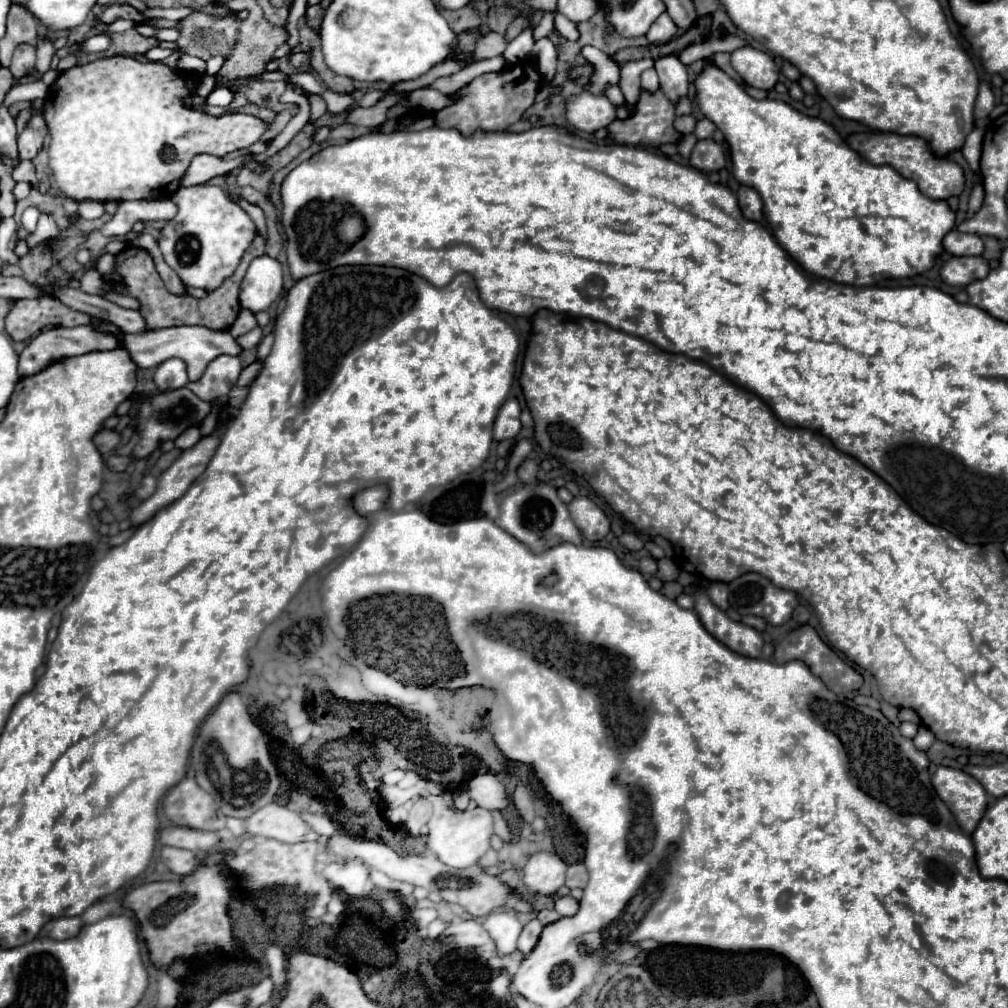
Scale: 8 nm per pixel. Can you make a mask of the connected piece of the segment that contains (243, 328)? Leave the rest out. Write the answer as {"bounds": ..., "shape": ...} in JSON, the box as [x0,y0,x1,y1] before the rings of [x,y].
{"bounds":[231,309,257,337],"shape":[[[241,309],[235,325],[231,327],[231,335],[233,337],[241,337],[245,333],[249,333],[253,327],[257,327],[257,319],[255,319],[255,313],[251,313],[249,309]]]}

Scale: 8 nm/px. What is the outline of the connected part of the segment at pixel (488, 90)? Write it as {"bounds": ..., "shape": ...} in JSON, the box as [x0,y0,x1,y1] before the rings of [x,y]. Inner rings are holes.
{"bounds":[435,63,539,135],"shape":[[[521,63],[499,73],[485,73],[471,81],[467,87],[459,89],[459,99],[455,105],[435,113],[439,127],[459,127],[463,135],[471,131],[505,131],[509,125],[517,123],[521,115],[533,105],[533,99],[539,89],[539,73],[531,63]]]}

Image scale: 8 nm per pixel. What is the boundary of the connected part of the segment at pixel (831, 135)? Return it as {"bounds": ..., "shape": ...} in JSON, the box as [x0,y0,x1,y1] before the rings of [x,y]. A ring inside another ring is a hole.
{"bounds":[693,63,955,287],"shape":[[[709,63],[707,67],[703,67],[703,71],[695,77],[693,81],[695,85],[695,93],[697,93],[697,107],[701,111],[703,117],[711,119],[715,123],[715,127],[725,135],[725,141],[729,145],[729,153],[731,153],[731,163],[733,163],[733,175],[735,179],[741,183],[741,185],[747,185],[747,187],[753,187],[759,191],[759,195],[763,197],[763,213],[767,217],[767,221],[773,225],[773,233],[775,237],[779,239],[779,243],[783,243],[783,247],[787,247],[787,253],[797,259],[807,271],[811,271],[813,275],[823,275],[827,279],[835,279],[837,283],[851,283],[855,287],[865,287],[865,285],[873,285],[875,279],[881,279],[881,277],[913,277],[917,273],[923,273],[927,269],[933,267],[935,263],[935,257],[943,251],[941,247],[941,241],[945,237],[945,233],[949,233],[955,225],[955,213],[949,209],[949,205],[945,201],[933,201],[933,199],[927,199],[919,189],[917,185],[911,181],[911,179],[903,179],[893,167],[887,167],[887,165],[871,165],[869,161],[865,161],[859,153],[855,153],[841,137],[839,133],[823,123],[821,119],[813,119],[813,117],[807,117],[799,111],[795,111],[791,105],[783,103],[783,101],[773,101],[773,99],[763,99],[763,101],[757,101],[753,99],[735,79],[731,79],[725,71],[721,71],[717,65]]]}

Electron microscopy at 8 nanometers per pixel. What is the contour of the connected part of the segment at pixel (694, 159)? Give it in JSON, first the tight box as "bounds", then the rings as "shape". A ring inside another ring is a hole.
{"bounds":[689,139,727,171],"shape":[[[703,139],[703,141],[697,141],[697,145],[693,147],[691,151],[691,157],[689,157],[689,165],[699,169],[699,171],[719,171],[723,169],[727,163],[727,157],[725,157],[725,149],[723,145],[711,141],[711,139]]]}

